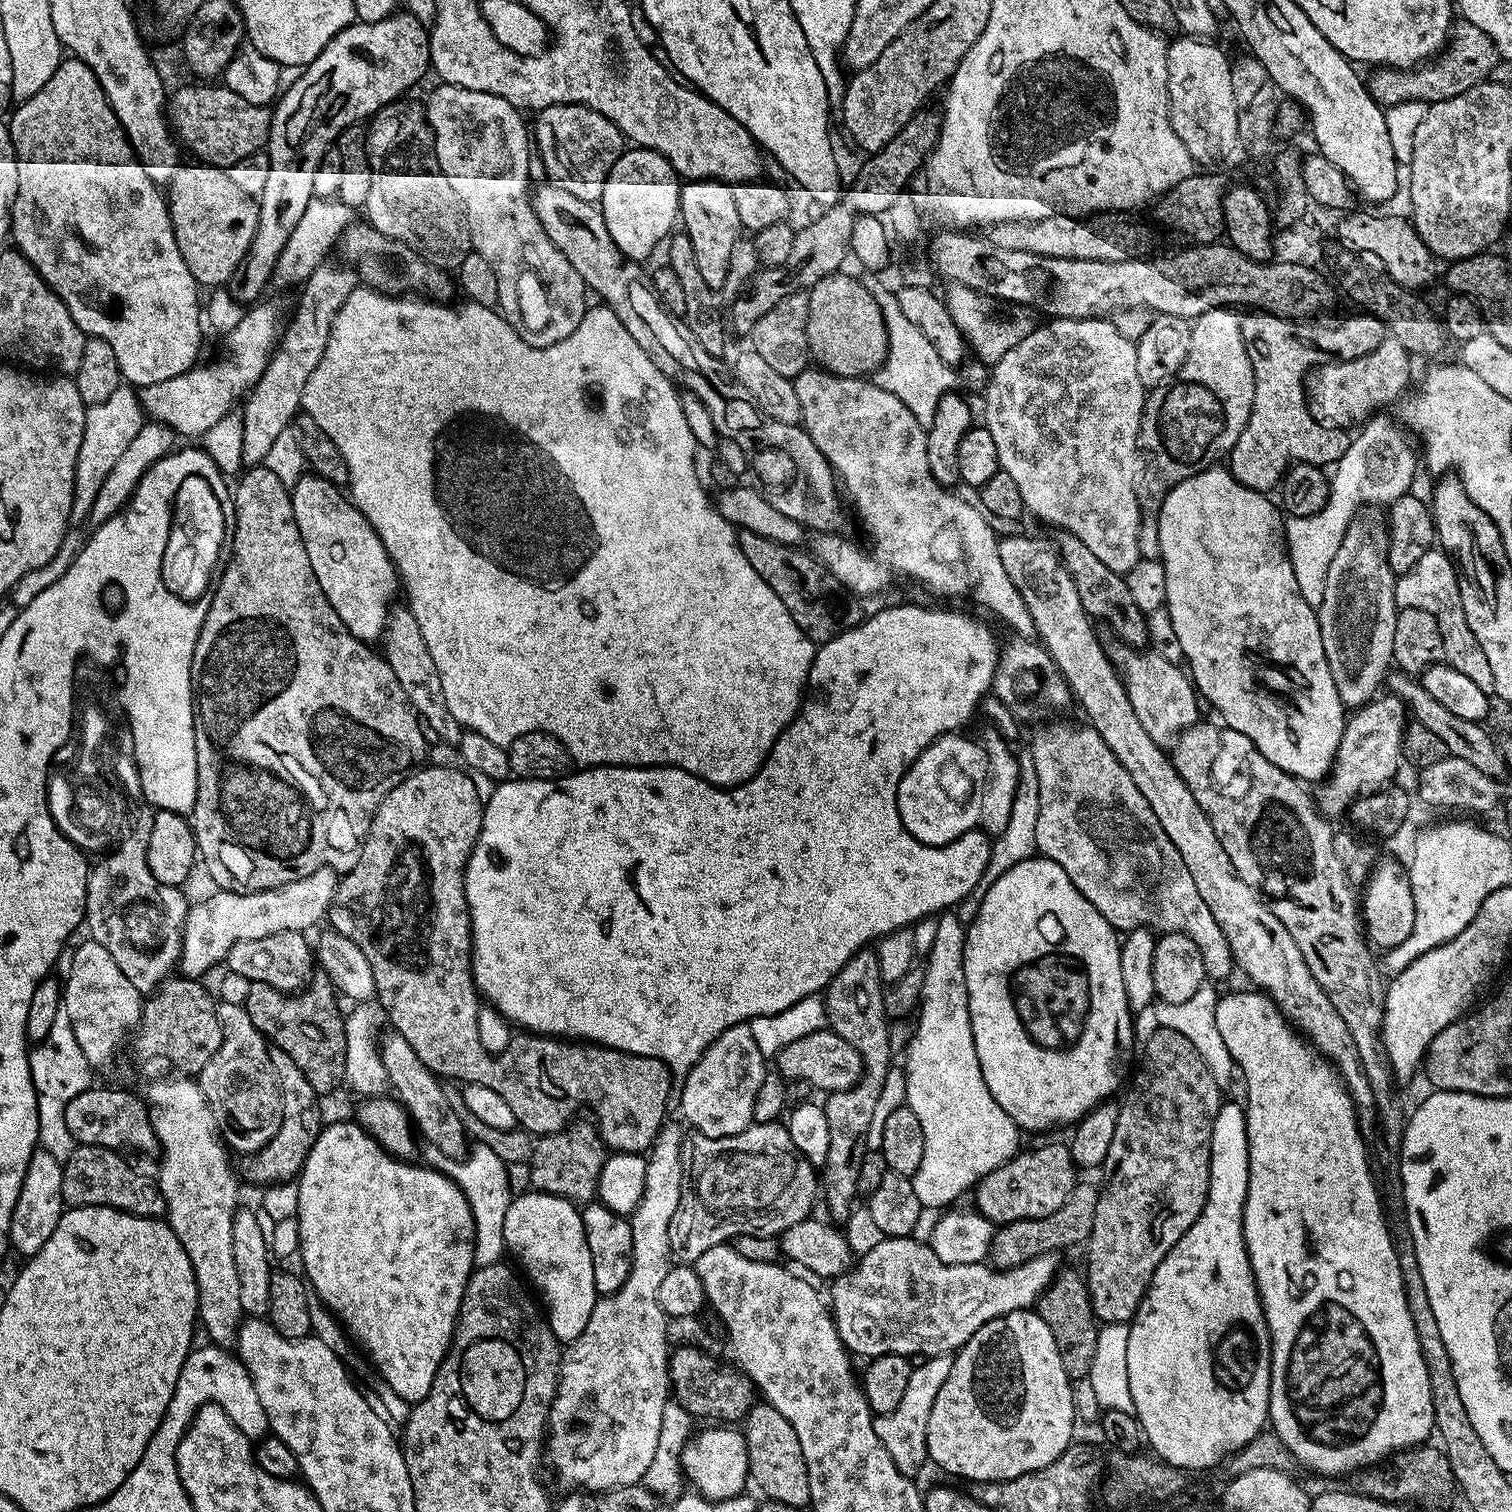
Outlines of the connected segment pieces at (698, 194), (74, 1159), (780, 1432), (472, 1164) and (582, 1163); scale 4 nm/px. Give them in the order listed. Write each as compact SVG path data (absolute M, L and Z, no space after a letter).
M720 180L687 181L680 189L678 220L683 232L690 238L690 246L694 246L694 262L702 273L706 286L720 290L730 270L730 254L734 251L734 242L742 238L732 185L723 184Z
M77 1144L70 1158L63 1161L62 1198L65 1205L73 1208L118 1208L132 1216L160 1218L165 1215L164 1199L160 1185L155 1179L143 1176L140 1172L128 1168L121 1153L115 1148Z
M756 1402L742 1421L742 1431L748 1447L748 1475L754 1484L756 1480L769 1501L794 1506L797 1510L807 1509L812 1502L810 1478L802 1454L802 1442L798 1442L794 1426L790 1426L772 1404Z
M473 1143L470 1151L463 1160L448 1160L446 1154L438 1149L429 1147L427 1163L436 1171L451 1176L456 1185L466 1194L470 1203L471 1212L474 1214L475 1224L475 1267L494 1265L503 1259L506 1252L504 1242L505 1214L514 1199L507 1180L508 1165L490 1150L489 1146Z
M591 1119L579 1120L569 1123L561 1132L549 1132L533 1143L529 1178L535 1191L545 1192L568 1200L574 1205L583 1206L597 1199L606 1149L604 1141L600 1138L600 1129L595 1123Z

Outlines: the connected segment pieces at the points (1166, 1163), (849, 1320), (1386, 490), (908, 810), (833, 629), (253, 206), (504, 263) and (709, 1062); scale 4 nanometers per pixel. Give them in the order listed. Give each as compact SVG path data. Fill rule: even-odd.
M1157 1027L1155 1031L1149 1034L1148 1041L1144 1044L1144 1053L1140 1056L1140 1065L1137 1066L1136 1073L1132 1076L1132 1085L1129 1086L1128 1093L1125 1094L1124 1100L1119 1101L1118 1126L1114 1129L1113 1140L1110 1141L1110 1154L1106 1154L1102 1165L1102 1172L1105 1172L1108 1177L1104 1180L1104 1186L1102 1185L1099 1189L1097 1209L1094 1210L1093 1229L1090 1230L1089 1238L1086 1241L1086 1248L1088 1248L1088 1272L1086 1271L1088 1293L1092 1299L1094 1314L1101 1325L1127 1325L1131 1321L1154 1278L1154 1270L1158 1270L1162 1258L1166 1258L1166 1254L1170 1254L1170 1250L1182 1238L1182 1234L1186 1234L1186 1230L1190 1230L1190 1226L1194 1226L1194 1222L1206 1206L1206 1198L1208 1197L1212 1136L1216 1132L1214 1118L1218 1118L1218 1110L1222 1103L1222 1097L1220 1097L1222 1086L1218 1082L1214 1082L1214 1074L1210 1074L1210 1070L1206 1070L1206 1062L1202 1062L1202 1054L1198 1054L1198 1050L1194 1050L1193 1044L1186 1038L1182 1038L1182 1034L1178 1034L1178 1030Z
M911 1236L880 1238L861 1260L859 1257L855 1261L850 1271L831 1281L832 1321L849 1353L856 1355L857 1352L863 1358L886 1354L927 1358L937 1356L939 1352L955 1353L979 1328L986 1326L986 1322L1011 1312L1031 1309L1056 1276L1058 1263L1055 1259L1057 1257L1053 1253L1042 1253L1023 1261L1021 1265L999 1270L984 1262L947 1264L934 1254L931 1243L913 1240Z
M1380 418L1369 419L1360 430L1364 432L1357 431L1352 436L1352 444L1346 454L1336 461L1336 473L1331 473L1328 501L1322 511L1309 516L1288 516L1284 526L1284 539L1288 542L1288 557L1298 590L1302 598L1306 598L1306 602L1317 610L1326 598L1326 570L1330 570L1330 562L1334 562L1334 554L1338 554L1338 546L1342 546L1342 538L1350 522L1363 509L1360 507L1364 500L1387 505L1399 496L1409 495L1411 490L1417 453L1415 456L1411 446L1400 437L1401 429L1395 423L1392 425L1388 420L1376 419Z
M995 730L987 731L982 733L980 740L974 741L973 744L964 740L961 744L950 745L948 752L944 752L943 743L933 743L927 749L927 758L921 759L918 766L907 773L906 783L901 786L896 795L898 814L905 830L913 834L923 834L937 845L948 844L952 840L957 840L962 833L976 829L992 838L999 837L1006 830L1011 804L1015 800L1019 766L1009 741Z
M743 530L737 531L736 541L742 554L746 554L746 562L750 562L758 578L762 578L762 582L766 582L766 586L770 586L770 590L774 590L778 598L782 598L782 606L790 610L790 618L798 622L798 626L812 639L813 644L819 646L830 642L837 632L856 628L865 620L866 611L860 605L863 603L856 598L844 600L845 593L841 591L842 585L838 578L834 578L834 574L830 574L807 551L800 552L804 550L790 544L770 542L770 538L762 538L762 534Z
M203 162L191 163L185 168L177 167L173 171L171 180L167 181L168 213L174 226L178 250L182 250L182 258L186 258L186 266L190 266L190 274L194 274L197 285L208 290L219 289L227 285L233 274L239 270L241 262L246 258L254 242L254 234L258 230L260 205L253 196L244 193L232 181L225 169Z
M443 82L437 83L437 85L437 88L429 94L428 100L426 99L428 125L432 127L432 143L436 145L436 157L440 163L442 174L446 174L450 186L454 186L454 190L458 194L460 205L464 207L464 218L468 222L468 232L472 235L471 247L482 258L486 258L486 262L490 262L490 270L494 270L494 278L498 278L499 311L501 313L522 312L524 316L528 316L530 312L570 312L568 318L562 318L562 320L566 320L566 324L552 324L552 338L538 338L538 340L540 342L548 340L553 344L562 338L566 338L566 334L574 334L574 330L578 330L578 322L582 322L584 313L590 307L589 293L585 289L578 270L574 270L574 266L570 266L570 262L566 262L562 250L558 250L558 246L554 246L554 242L550 242L550 238L546 238L546 230L542 230L542 222L538 222L538 214L534 214L532 209L527 170L530 155L530 130L529 127L527 130L523 118L520 117L523 116L521 109L514 107L510 102L506 102L506 98L498 98L498 94L486 94L482 90L466 90L462 86L454 86Z
M748 1022L727 1028L722 1035L696 1059L696 1065L683 1077L680 1108L701 1136L721 1140L746 1130L753 1123L754 1094L766 1075L766 1058L754 1042Z

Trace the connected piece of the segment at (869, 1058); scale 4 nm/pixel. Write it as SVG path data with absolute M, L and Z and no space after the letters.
M861 950L849 958L842 970L838 970L838 974L822 993L827 1027L846 1038L846 1042L858 1050L864 1063L860 1079L848 1091L831 1093L822 1104L829 1126L828 1160L822 1167L822 1200L828 1203L828 1212L833 1216L833 1221L846 1219L852 1212L852 1203L857 1203L856 1187L860 1165L857 1156L865 1143L870 1118L873 1117L874 1106L877 1105L894 1056L888 1042L890 1019L884 1012L885 991L875 951Z

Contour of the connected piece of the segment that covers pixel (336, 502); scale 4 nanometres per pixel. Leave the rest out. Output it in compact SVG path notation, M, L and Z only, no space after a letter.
M307 474L295 485L291 485L290 491L292 493L292 509L294 510L294 522L298 522L298 534L302 534L302 546L306 546L306 558L310 558L310 566L314 566L314 578L318 578L318 586L322 586L322 594L326 594L326 598L330 602L330 606L334 606L334 610L338 614L338 618L342 618L342 622L350 630L350 634L354 634L358 639L365 642L376 642L383 637L384 624L388 620L388 614L393 607L396 592L398 596L398 589L401 587L400 577L396 570L396 564L390 558L390 554L386 550L386 546L382 542L382 538L378 538L376 531L370 526L368 519L362 515L352 503L347 495L344 496L339 487L330 483L328 480L323 480L321 476L315 474Z

